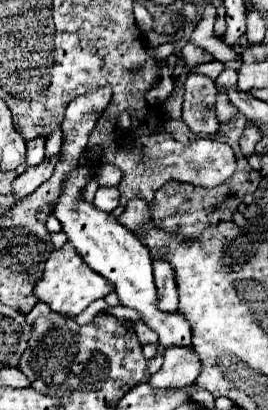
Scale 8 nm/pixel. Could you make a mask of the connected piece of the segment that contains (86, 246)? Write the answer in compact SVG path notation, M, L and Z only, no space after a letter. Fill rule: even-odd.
M76 167L76 171L70 171L64 177L62 185L62 195L56 201L56 209L52 211L54 217L62 223L64 233L68 235L68 241L78 249L82 259L102 277L114 283L116 293L120 297L120 303L126 307L136 309L148 327L152 327L158 333L158 343L162 349L166 347L192 347L190 341L190 325L184 319L182 313L162 313L156 307L156 287L154 287L154 277L152 277L152 257L148 249L140 243L140 239L126 229L124 225L118 223L110 213L98 211L94 203L86 203L82 199L82 191L86 183L92 179L92 169L90 167Z

